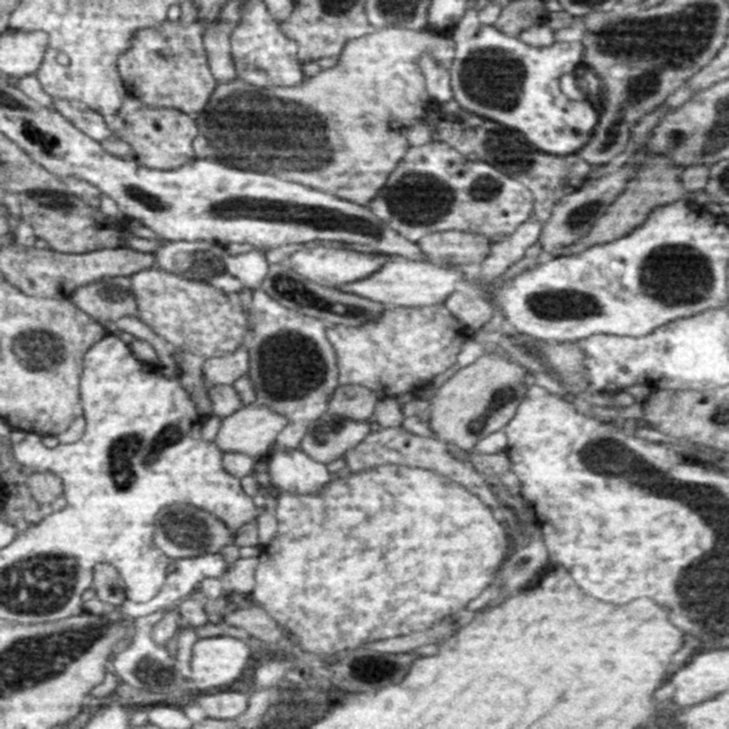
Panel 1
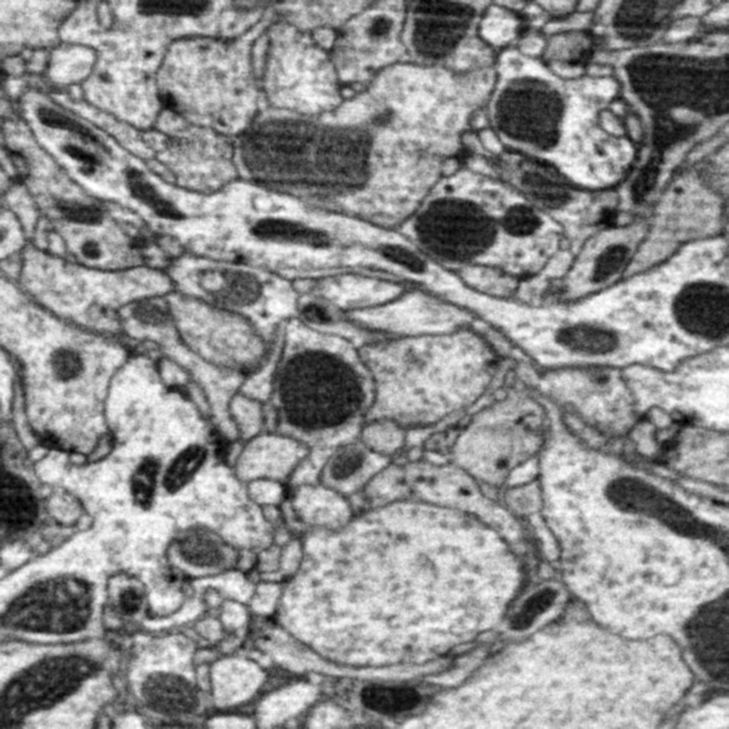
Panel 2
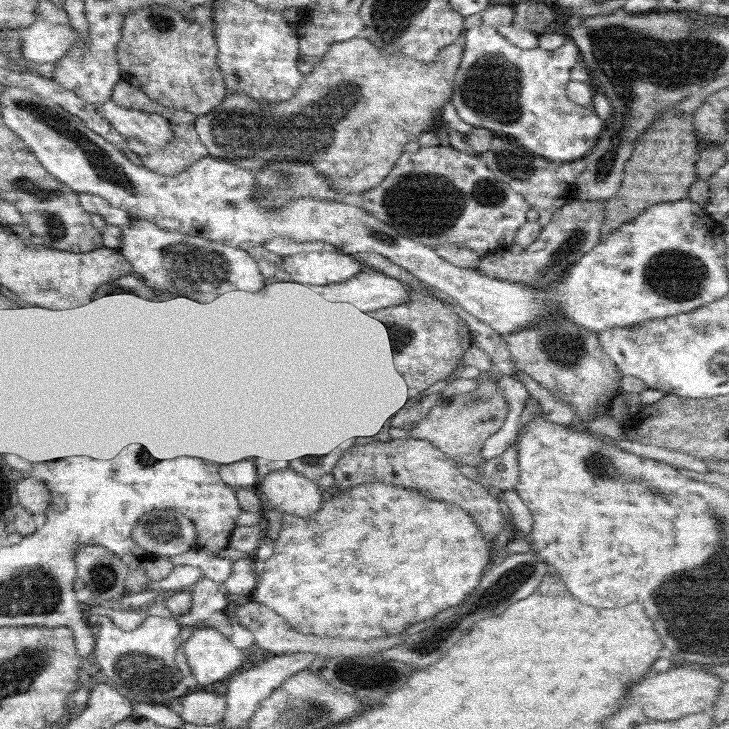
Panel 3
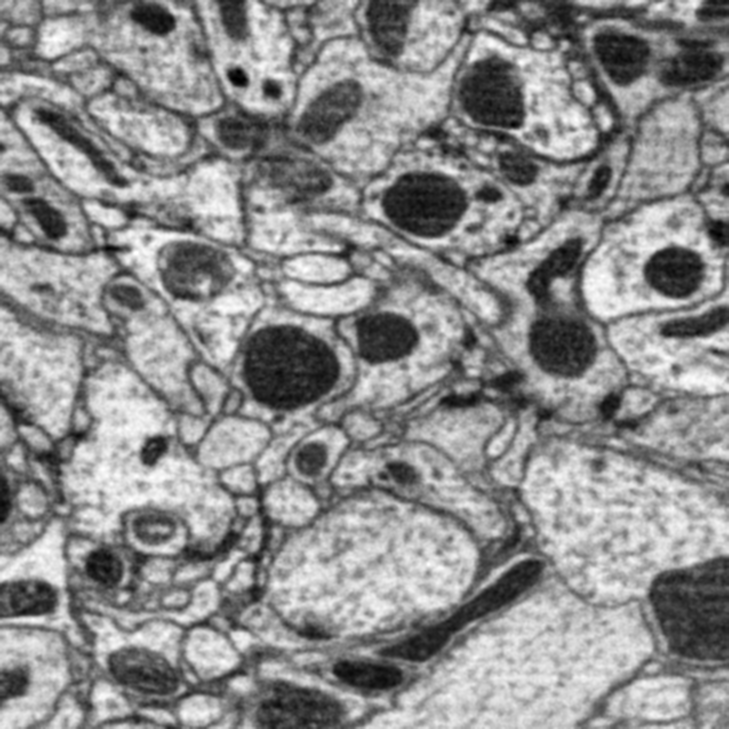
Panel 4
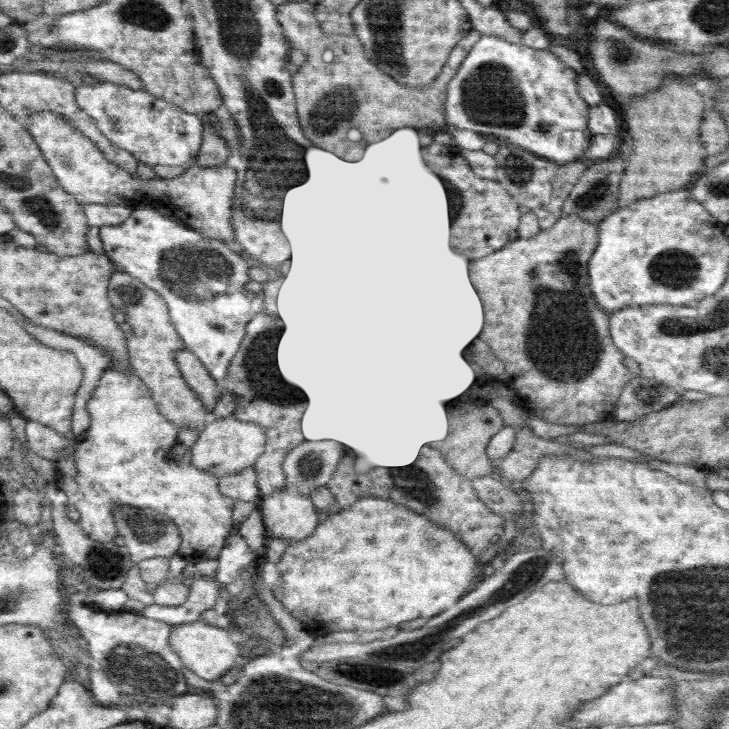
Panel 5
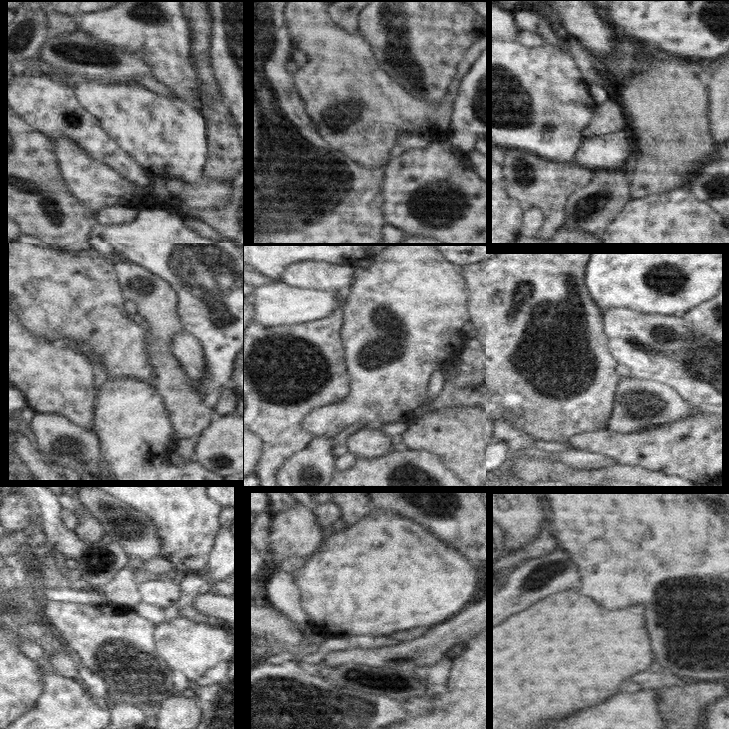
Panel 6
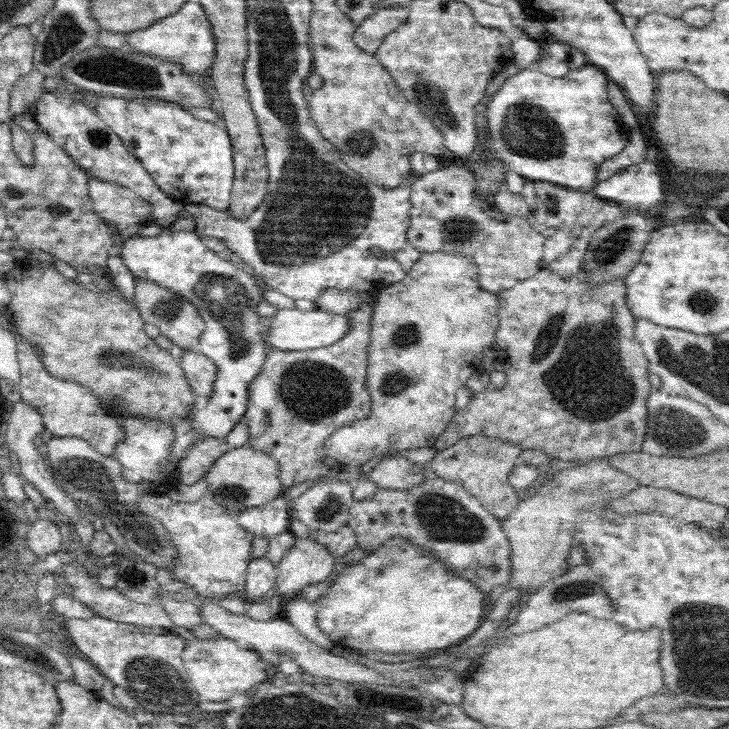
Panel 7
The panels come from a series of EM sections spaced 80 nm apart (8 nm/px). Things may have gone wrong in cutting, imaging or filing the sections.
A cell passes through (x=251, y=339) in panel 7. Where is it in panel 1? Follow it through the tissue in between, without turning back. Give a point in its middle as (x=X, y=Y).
(x=209, y=262)

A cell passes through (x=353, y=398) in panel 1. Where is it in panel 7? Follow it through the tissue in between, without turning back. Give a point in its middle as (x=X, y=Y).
(x=399, y=473)

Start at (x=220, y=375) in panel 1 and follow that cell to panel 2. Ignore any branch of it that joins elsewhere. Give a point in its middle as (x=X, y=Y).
(x=259, y=385)

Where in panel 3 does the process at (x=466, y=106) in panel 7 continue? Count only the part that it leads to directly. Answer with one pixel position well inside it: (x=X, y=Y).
(x=407, y=12)

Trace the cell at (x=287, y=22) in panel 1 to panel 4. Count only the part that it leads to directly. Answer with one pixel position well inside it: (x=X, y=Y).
(x=332, y=18)

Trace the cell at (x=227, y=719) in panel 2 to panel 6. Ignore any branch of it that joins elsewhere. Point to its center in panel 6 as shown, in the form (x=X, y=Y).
(x=175, y=715)

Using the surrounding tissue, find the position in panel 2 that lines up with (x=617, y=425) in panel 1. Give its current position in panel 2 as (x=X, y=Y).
(x=644, y=463)

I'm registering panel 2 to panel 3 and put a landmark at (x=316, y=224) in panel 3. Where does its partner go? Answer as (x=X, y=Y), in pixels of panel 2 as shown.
(x=349, y=248)

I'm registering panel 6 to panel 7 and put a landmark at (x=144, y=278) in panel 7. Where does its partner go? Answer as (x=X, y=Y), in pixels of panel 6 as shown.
(x=123, y=251)

